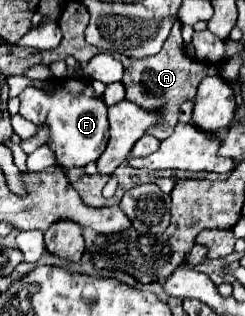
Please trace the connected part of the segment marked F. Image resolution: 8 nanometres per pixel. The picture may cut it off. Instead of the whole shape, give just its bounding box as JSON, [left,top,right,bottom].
[20,78,108,168]

